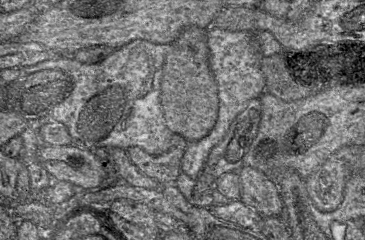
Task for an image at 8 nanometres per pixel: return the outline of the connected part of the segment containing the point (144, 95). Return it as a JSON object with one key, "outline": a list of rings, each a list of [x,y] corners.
{"outline":[[[134,40],[114,50],[106,59],[98,64],[84,64],[71,56],[46,60],[34,66],[20,69],[23,77],[43,70],[61,70],[68,74],[74,83],[72,93],[51,110],[51,119],[61,122],[72,137],[72,145],[92,151],[99,147],[128,149],[140,147],[150,155],[161,155],[171,146],[174,134],[166,126],[161,106],[161,80],[165,58],[170,44],[153,44],[146,40]]]}

